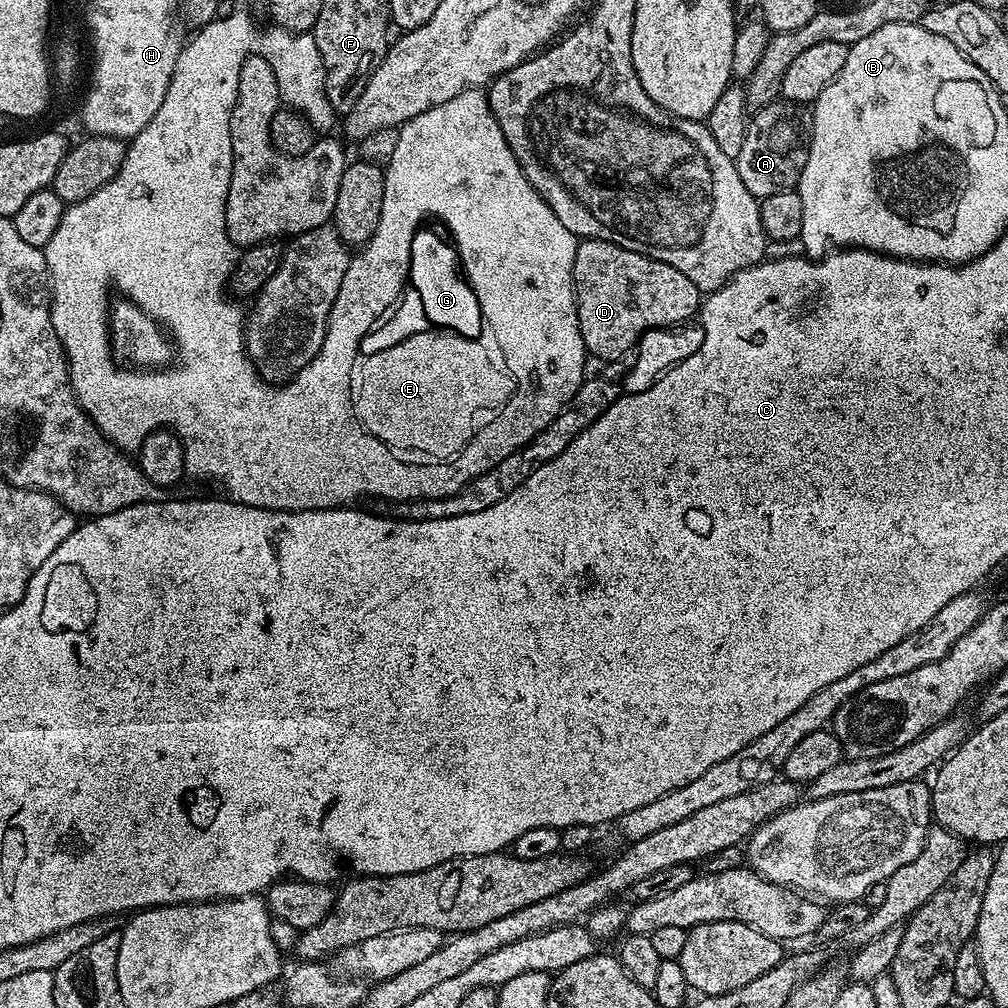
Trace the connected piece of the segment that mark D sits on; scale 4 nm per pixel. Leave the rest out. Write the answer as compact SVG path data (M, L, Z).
M581 239L574 254L572 285L576 291L578 326L582 330L584 351L600 360L620 360L636 348L644 332L655 328L670 328L691 321L699 313L702 293L682 270L674 270L666 262L658 262L646 254L626 250L614 242Z

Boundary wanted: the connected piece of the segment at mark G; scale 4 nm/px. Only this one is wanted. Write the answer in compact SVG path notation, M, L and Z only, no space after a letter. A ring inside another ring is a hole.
M426 228L417 229L411 239L408 272L409 285L418 291L429 325L462 337L479 339L482 336L484 323L481 306L463 274L459 252L445 237L442 239Z

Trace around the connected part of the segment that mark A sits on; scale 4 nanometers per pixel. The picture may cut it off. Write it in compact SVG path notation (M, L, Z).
M777 102L755 109L747 121L745 141L735 158L738 178L758 198L795 189L810 158L812 114L803 104Z

